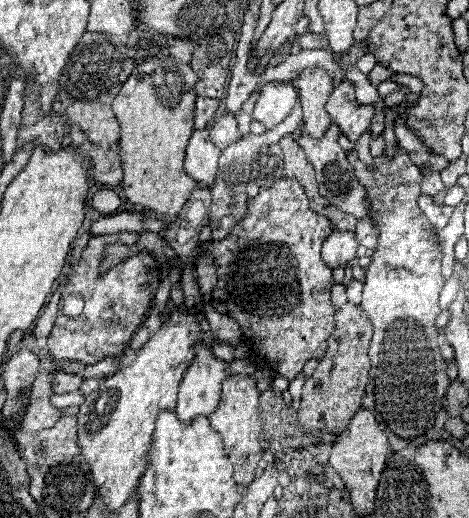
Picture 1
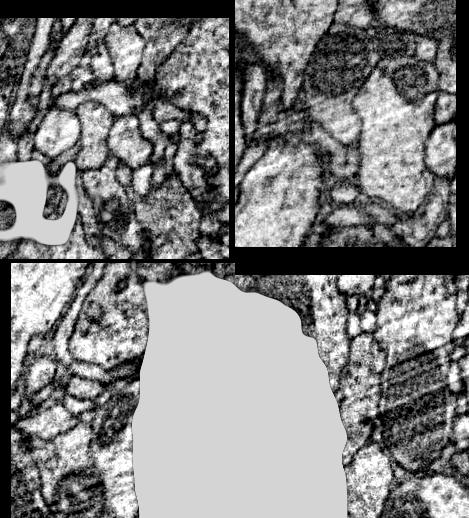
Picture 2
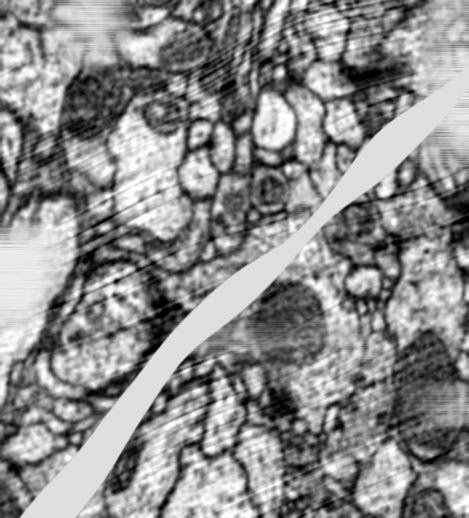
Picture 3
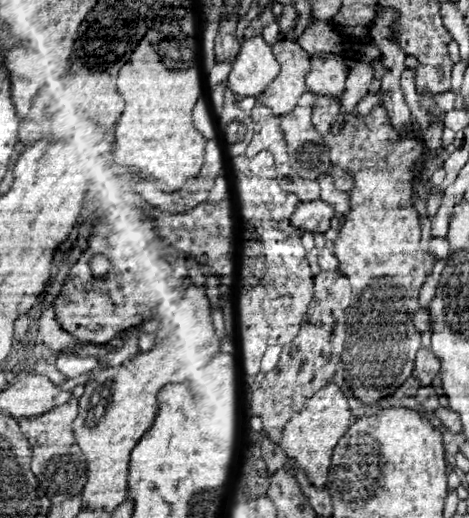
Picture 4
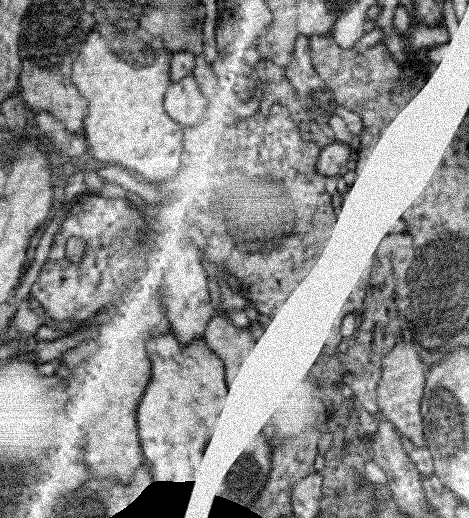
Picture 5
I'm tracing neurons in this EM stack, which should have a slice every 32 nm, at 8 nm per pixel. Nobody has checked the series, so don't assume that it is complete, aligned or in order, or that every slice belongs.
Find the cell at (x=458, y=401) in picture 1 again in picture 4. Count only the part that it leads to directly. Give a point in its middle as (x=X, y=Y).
(x=428, y=363)

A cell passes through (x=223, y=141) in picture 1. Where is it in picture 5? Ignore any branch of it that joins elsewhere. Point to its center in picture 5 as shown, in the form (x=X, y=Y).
(x=204, y=75)

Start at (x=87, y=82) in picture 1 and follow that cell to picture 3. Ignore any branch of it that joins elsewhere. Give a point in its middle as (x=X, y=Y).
(x=98, y=96)

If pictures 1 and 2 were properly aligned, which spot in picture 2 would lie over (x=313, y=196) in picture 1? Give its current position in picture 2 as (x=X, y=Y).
(x=90, y=230)

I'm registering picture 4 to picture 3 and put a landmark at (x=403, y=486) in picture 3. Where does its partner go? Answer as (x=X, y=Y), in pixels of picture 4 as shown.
(x=337, y=433)

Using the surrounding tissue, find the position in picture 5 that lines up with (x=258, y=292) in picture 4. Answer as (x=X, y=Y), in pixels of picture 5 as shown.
(x=287, y=247)

